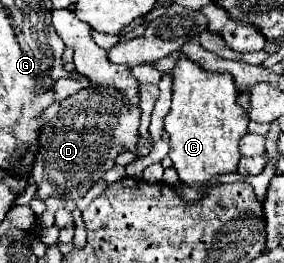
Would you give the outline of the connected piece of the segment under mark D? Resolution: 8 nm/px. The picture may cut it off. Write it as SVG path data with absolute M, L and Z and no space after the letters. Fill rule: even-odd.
M85 87L61 101L59 113L39 133L39 153L35 155L31 177L37 181L37 197L81 199L103 175L115 167L115 157L139 145L141 107L127 109L115 93Z

